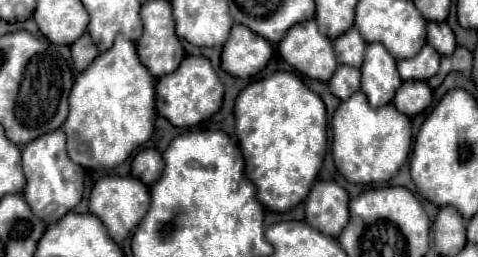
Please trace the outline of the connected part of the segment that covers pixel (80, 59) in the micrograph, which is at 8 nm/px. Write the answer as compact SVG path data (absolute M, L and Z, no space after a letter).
M85 32L75 44L71 44L71 56L73 56L73 64L77 70L87 68L87 64L91 64L91 60L99 54L97 46L93 44L91 36Z

